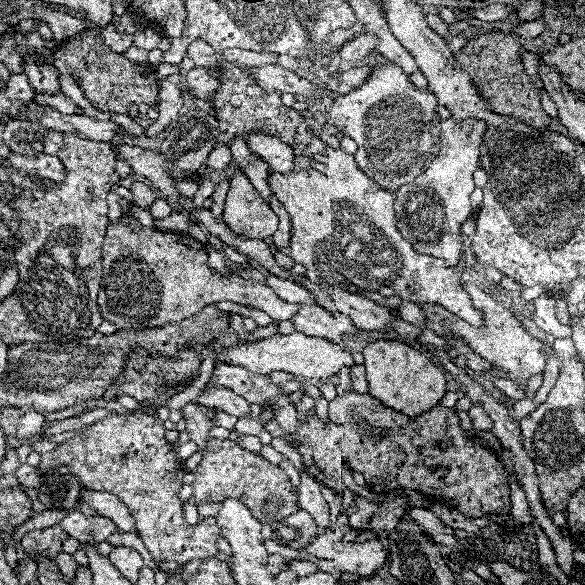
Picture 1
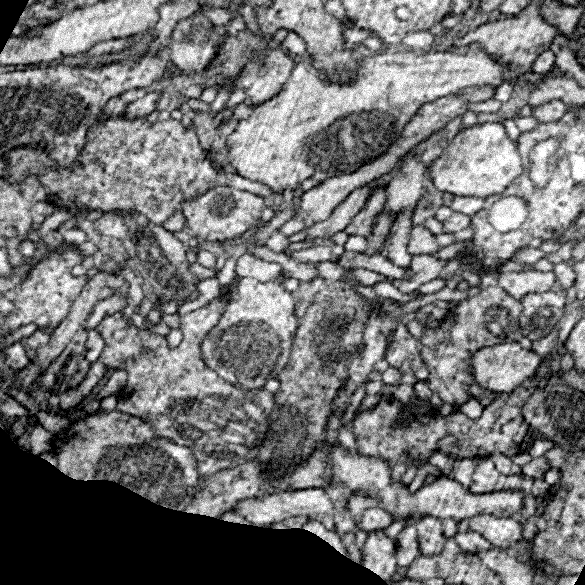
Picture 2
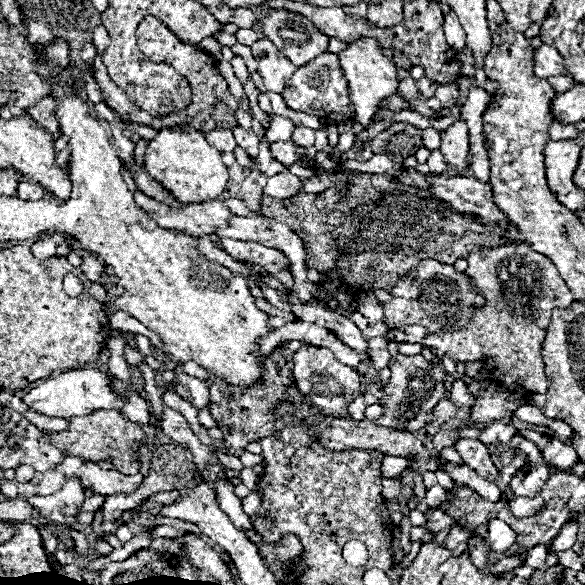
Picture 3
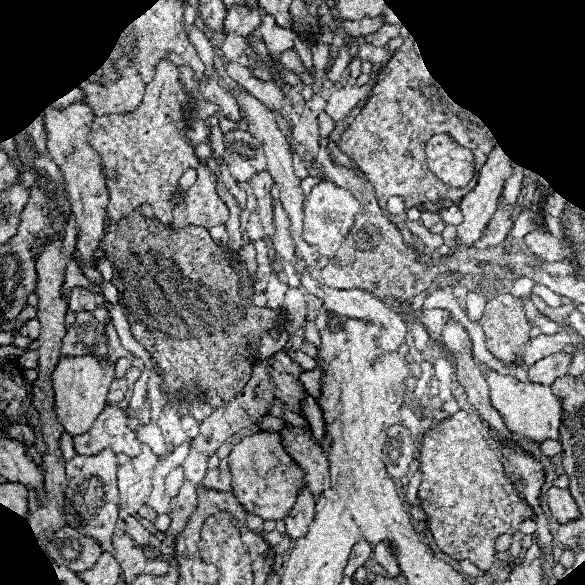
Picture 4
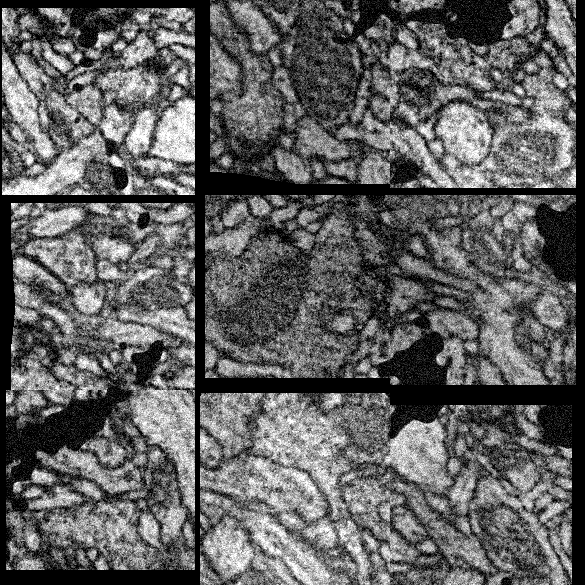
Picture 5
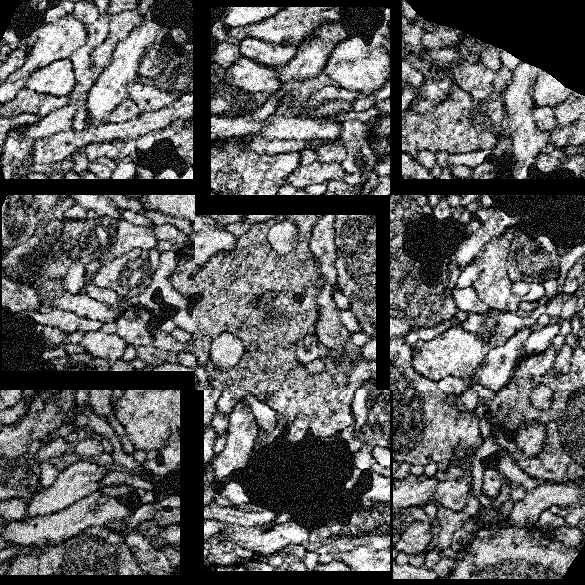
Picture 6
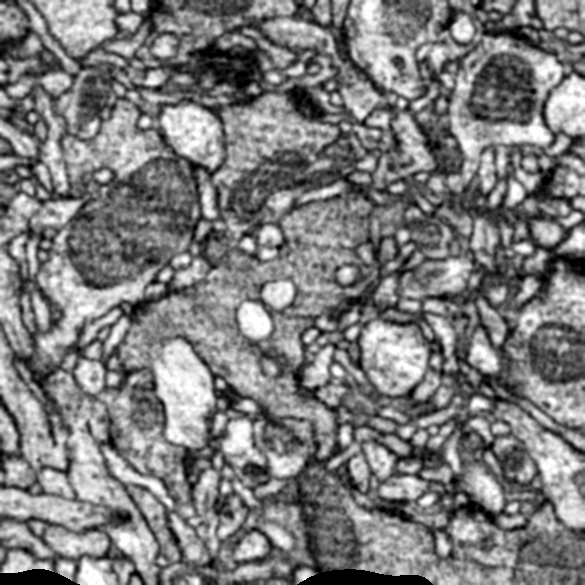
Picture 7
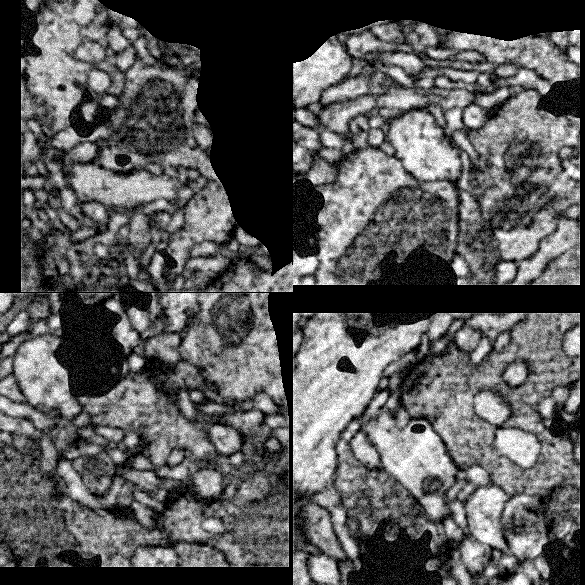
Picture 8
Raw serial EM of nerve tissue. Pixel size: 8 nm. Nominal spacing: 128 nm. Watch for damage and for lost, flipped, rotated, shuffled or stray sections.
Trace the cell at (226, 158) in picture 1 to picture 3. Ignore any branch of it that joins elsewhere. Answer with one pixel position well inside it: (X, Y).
(355, 408)

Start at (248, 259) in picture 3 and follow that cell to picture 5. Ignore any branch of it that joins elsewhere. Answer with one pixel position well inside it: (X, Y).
(405, 293)

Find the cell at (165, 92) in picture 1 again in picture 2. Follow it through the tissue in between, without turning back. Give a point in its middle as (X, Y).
(135, 295)

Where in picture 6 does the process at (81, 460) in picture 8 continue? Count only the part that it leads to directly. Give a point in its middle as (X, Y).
(107, 347)

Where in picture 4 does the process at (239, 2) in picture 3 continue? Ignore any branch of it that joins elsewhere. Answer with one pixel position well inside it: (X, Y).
(77, 554)

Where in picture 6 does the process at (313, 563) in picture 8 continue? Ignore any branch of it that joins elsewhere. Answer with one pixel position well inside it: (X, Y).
(249, 77)

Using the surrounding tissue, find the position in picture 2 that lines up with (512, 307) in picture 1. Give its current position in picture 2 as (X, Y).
(465, 36)

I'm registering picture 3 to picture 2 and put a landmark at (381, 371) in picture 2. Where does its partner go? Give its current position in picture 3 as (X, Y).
(415, 166)

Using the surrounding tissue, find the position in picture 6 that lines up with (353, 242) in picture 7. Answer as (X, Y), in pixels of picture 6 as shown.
(301, 410)

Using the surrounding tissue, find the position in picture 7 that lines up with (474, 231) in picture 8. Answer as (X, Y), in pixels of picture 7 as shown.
(223, 210)

